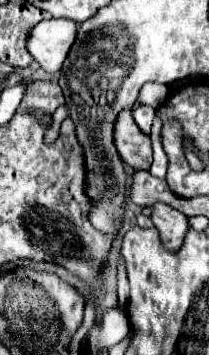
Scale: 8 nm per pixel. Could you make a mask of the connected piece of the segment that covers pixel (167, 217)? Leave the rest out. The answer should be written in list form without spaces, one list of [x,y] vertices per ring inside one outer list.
[[[154,203],[152,205],[152,223],[160,233],[162,245],[168,251],[178,251],[184,243],[184,235],[188,231],[188,217],[180,211],[168,207],[166,203]]]

